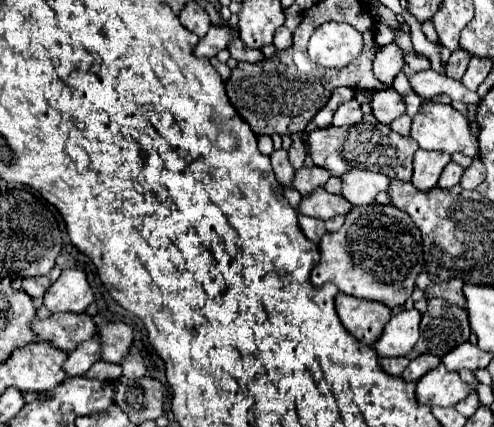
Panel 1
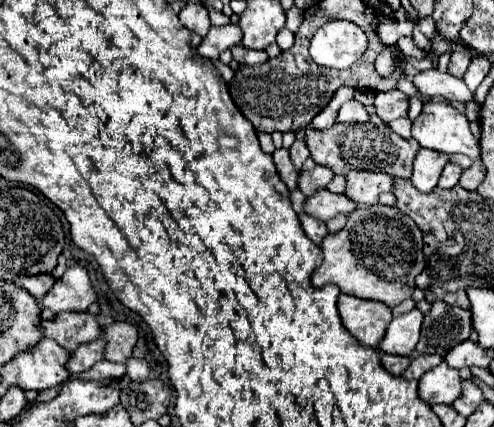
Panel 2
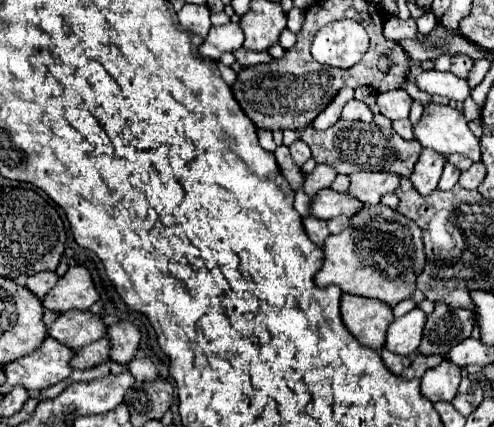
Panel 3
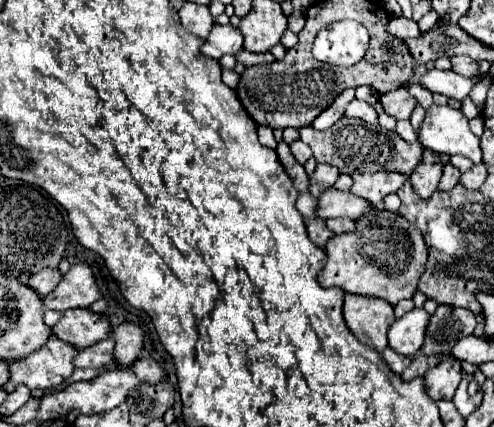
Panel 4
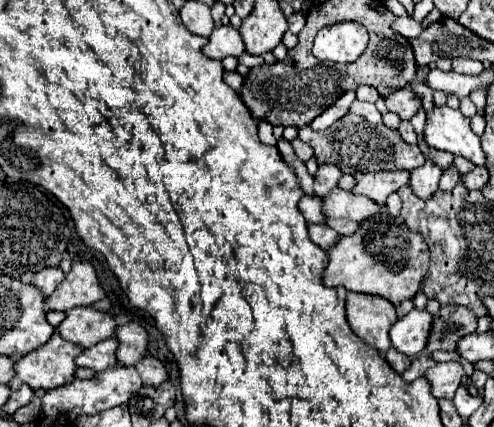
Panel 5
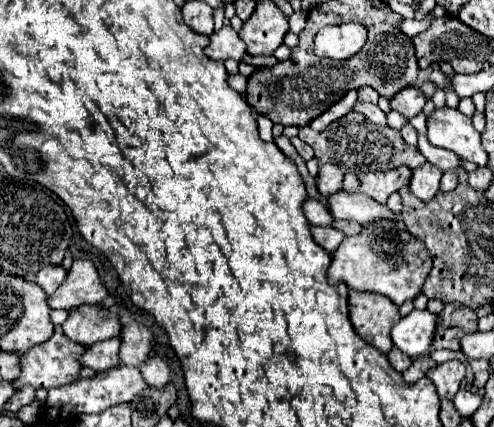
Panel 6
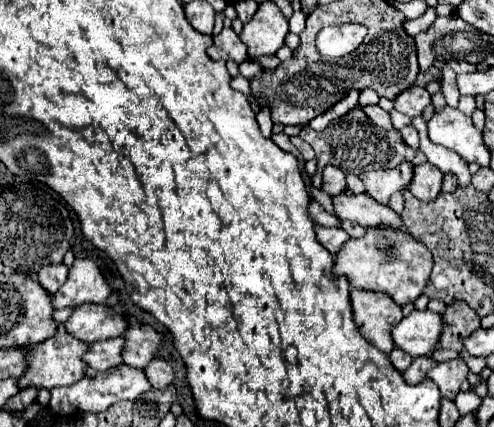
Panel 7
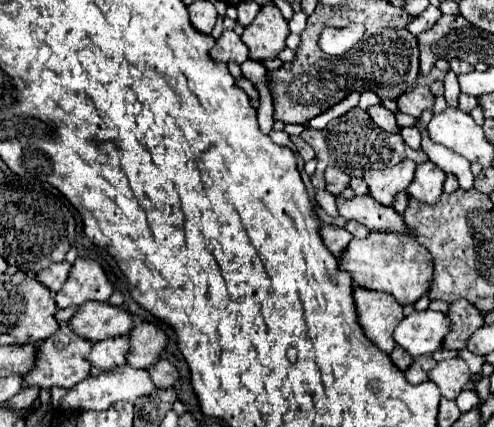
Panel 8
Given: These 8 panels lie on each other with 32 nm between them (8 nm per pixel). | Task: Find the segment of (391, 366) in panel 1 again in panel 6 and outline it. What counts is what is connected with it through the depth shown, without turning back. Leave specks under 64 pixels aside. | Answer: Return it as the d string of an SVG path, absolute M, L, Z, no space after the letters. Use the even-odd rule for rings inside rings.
M392 348L392 350L386 354L386 358L388 358L388 362L392 364L392 368L394 368L396 372L404 372L404 370L412 364L412 360L410 360L404 352L400 352L398 348Z

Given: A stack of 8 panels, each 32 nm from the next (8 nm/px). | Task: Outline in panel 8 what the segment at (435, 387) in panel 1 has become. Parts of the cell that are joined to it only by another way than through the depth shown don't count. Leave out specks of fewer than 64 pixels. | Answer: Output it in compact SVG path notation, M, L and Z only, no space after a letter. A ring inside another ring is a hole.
M452 358L452 360L442 360L438 362L432 372L428 372L430 380L434 380L442 392L444 398L454 400L466 382L470 382L470 370L468 364L462 358Z

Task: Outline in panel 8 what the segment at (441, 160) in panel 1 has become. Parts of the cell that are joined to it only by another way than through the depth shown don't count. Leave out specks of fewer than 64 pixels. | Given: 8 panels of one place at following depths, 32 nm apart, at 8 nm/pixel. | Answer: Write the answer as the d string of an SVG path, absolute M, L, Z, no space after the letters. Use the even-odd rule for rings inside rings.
M424 162L416 168L414 180L412 180L412 184L408 186L406 192L410 196L414 196L416 200L420 200L420 202L434 204L442 194L444 178L446 178L446 174L436 164Z

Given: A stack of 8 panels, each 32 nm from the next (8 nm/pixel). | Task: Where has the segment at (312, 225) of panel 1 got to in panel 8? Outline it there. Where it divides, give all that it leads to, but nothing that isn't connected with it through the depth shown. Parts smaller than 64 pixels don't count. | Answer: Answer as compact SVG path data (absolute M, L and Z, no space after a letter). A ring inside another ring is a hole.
M322 226L320 228L320 238L324 242L324 246L334 254L340 256L342 250L348 246L348 242L352 240L352 234L346 232L344 228L336 228L336 226Z

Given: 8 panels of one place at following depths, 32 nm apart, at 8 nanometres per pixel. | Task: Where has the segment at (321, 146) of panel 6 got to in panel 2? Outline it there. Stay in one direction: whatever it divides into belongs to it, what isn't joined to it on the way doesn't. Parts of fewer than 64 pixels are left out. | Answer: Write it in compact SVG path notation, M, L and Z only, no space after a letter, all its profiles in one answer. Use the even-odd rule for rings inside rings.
M370 122L364 124L334 124L326 130L314 130L308 128L304 134L304 142L310 150L310 158L316 160L316 164L328 166L336 172L348 172L346 160L362 160L362 170L370 172L384 172L392 178L410 178L412 176L412 162L416 152L420 150L420 144L416 144L414 138L404 140L402 136L396 136L388 126L374 126Z

